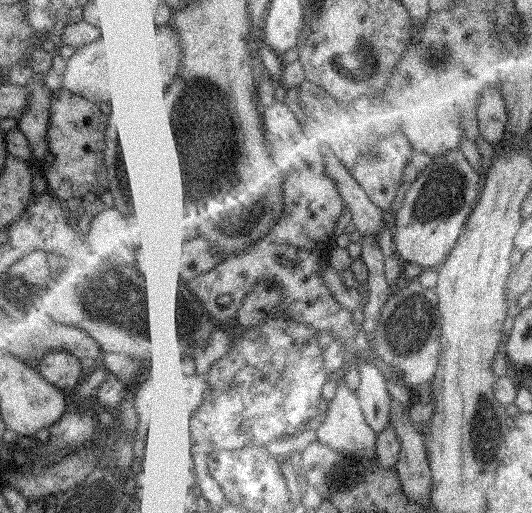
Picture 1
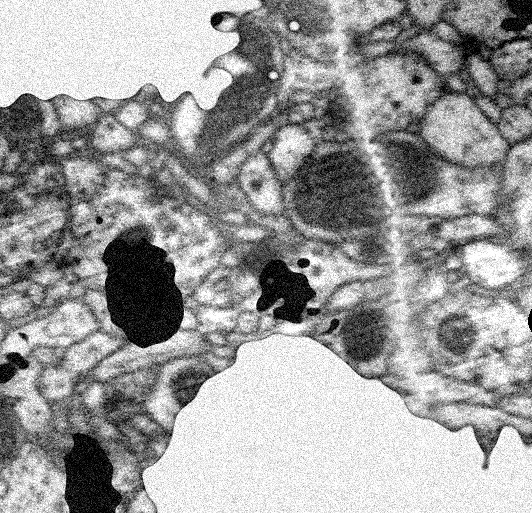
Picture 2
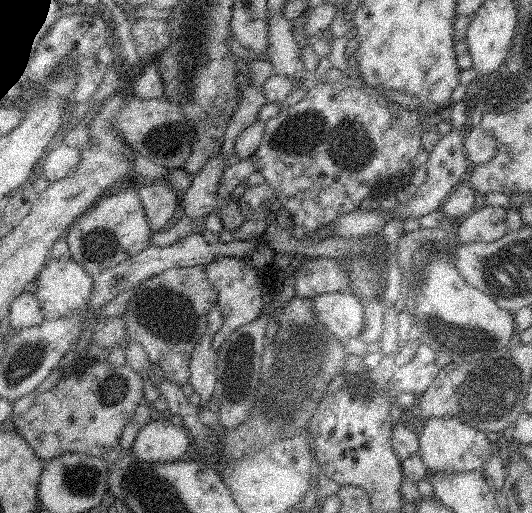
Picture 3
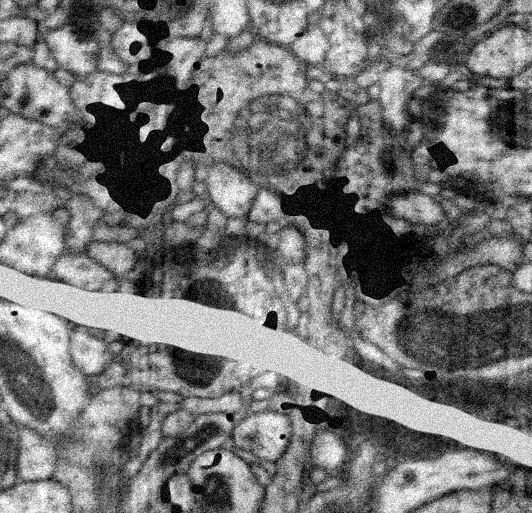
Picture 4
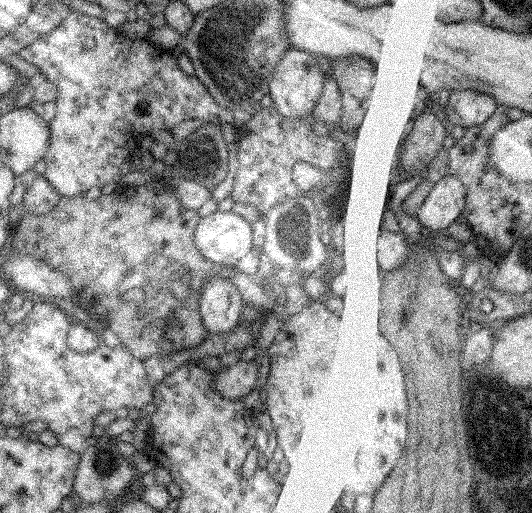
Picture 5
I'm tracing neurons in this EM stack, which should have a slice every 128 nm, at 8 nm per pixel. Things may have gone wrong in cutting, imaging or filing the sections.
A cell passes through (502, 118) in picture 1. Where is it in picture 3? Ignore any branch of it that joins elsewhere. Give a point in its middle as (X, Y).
(26, 310)

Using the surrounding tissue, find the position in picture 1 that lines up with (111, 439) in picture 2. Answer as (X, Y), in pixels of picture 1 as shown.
(463, 409)

